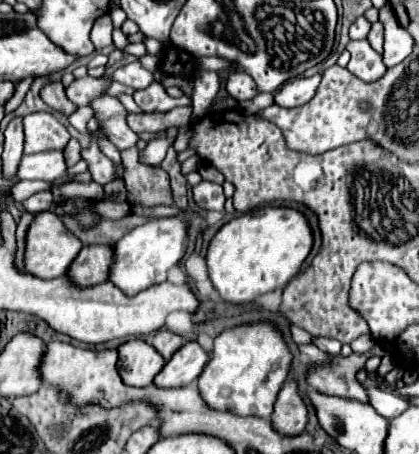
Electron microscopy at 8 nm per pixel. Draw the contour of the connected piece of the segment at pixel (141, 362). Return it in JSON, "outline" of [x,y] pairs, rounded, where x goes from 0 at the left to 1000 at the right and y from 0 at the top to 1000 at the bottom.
{"outline":[[[334,747],[291,756],[282,764],[282,822],[310,852],[348,852],[387,817],[391,791],[377,773]]]}

